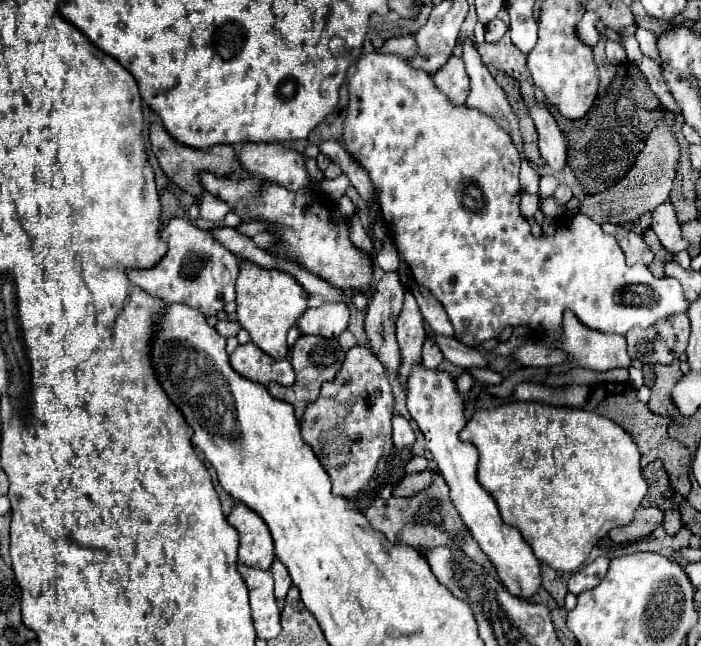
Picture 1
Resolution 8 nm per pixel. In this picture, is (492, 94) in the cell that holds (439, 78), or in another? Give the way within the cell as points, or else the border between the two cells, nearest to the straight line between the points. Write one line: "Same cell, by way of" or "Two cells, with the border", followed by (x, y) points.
Two cells, with the border (460, 59), (460, 61), (463, 61), (465, 63), (465, 68), (468, 72), (470, 80), (470, 92), (468, 98), (466, 99), (465, 105)

